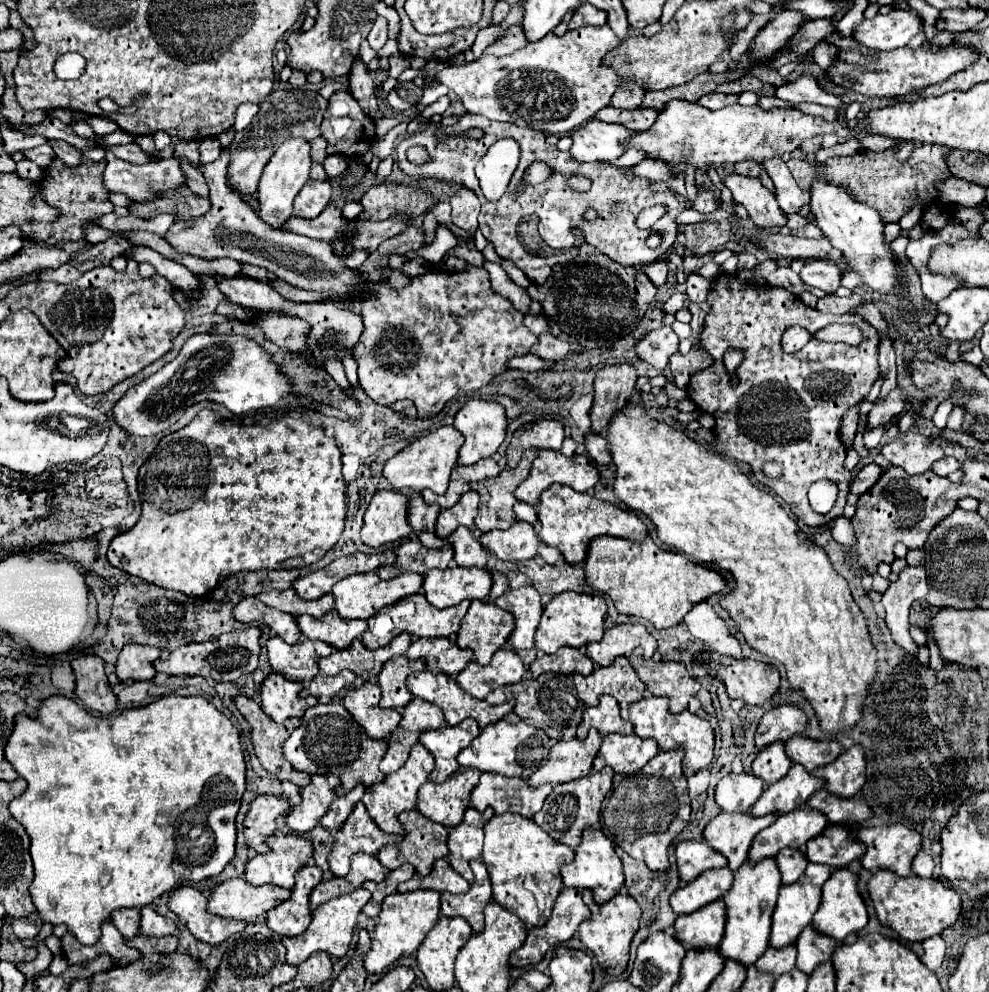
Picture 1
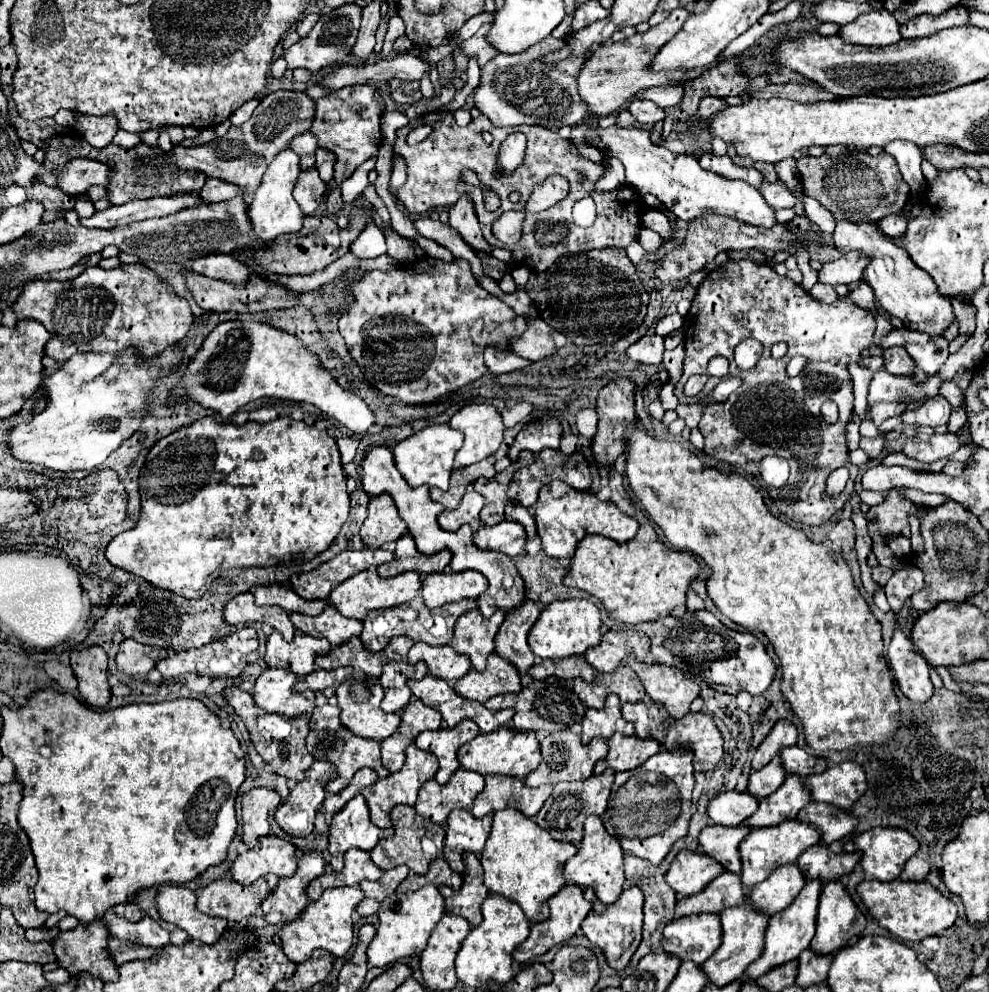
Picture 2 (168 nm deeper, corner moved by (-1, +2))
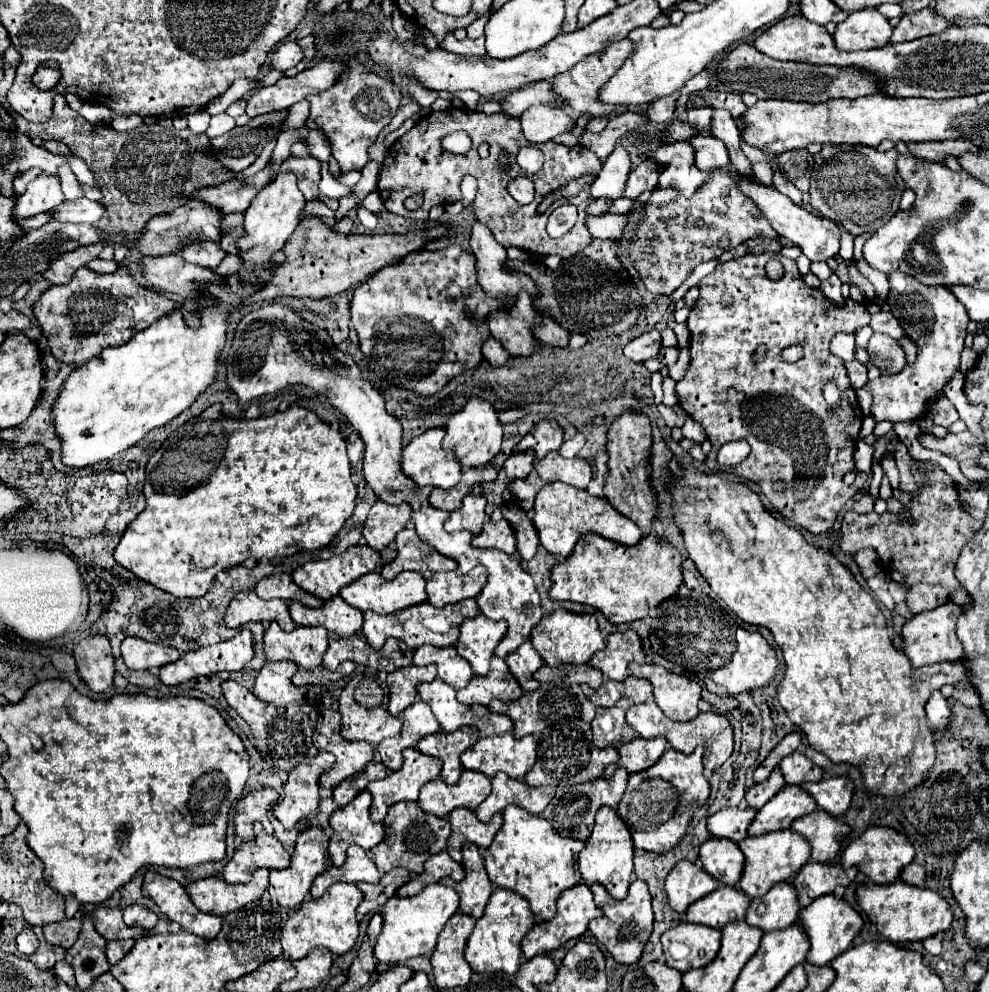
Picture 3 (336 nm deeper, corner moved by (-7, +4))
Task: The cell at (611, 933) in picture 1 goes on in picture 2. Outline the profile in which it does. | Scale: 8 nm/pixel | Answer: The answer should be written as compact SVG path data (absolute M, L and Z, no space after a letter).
M629 886L623 890L623 894L619 896L617 902L613 904L601 904L595 898L595 892L591 888L585 888L585 898L593 900L593 912L585 918L585 922L581 924L583 934L603 950L607 964L615 970L623 970L633 952L637 950L639 942L641 942L641 924L643 924L643 894L637 886Z

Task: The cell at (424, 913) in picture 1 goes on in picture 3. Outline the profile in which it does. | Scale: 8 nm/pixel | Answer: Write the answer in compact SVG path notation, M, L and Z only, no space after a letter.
M429 884L423 892L411 898L393 896L385 908L381 908L383 930L375 942L375 958L385 964L397 964L415 956L431 956L437 938L445 926L445 922L457 912L459 896L455 888L443 884Z

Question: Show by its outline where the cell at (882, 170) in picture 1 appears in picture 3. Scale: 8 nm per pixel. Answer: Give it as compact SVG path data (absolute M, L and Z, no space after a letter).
M825 144L823 150L813 156L815 168L809 188L809 204L821 216L835 220L853 236L875 232L899 210L899 200L905 190L905 182L895 168L897 156L897 150L879 152L877 148L861 144Z

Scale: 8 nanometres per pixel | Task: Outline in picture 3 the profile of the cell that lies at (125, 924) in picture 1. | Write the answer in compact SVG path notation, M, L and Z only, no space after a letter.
M131 904L123 910L123 918L125 918L125 924L127 926L141 926L141 928L155 928L157 924L157 914L147 910L145 906L139 906L139 904Z

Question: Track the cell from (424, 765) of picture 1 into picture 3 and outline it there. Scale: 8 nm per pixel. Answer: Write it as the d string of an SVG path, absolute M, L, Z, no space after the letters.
M415 748L403 752L403 766L397 772L389 772L383 780L373 780L367 784L367 790L373 796L371 820L383 822L391 804L401 800L417 800L423 784L437 780L441 774L441 760L425 756Z

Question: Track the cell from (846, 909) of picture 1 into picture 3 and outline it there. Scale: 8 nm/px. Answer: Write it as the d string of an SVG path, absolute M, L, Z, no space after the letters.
M829 894L813 900L813 904L803 908L799 912L799 924L809 940L809 952L805 956L805 962L815 966L827 966L835 956L845 952L853 944L853 938L863 926L863 920L843 898L835 898L833 894Z

